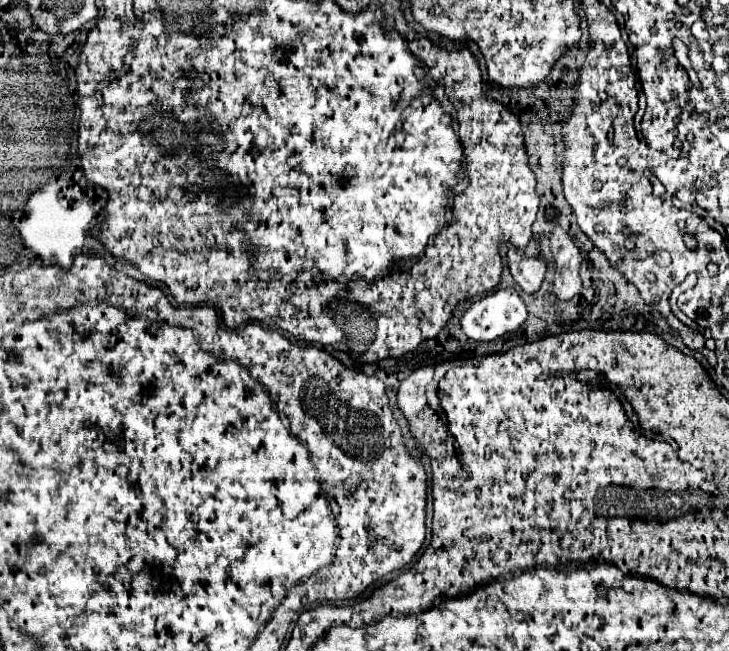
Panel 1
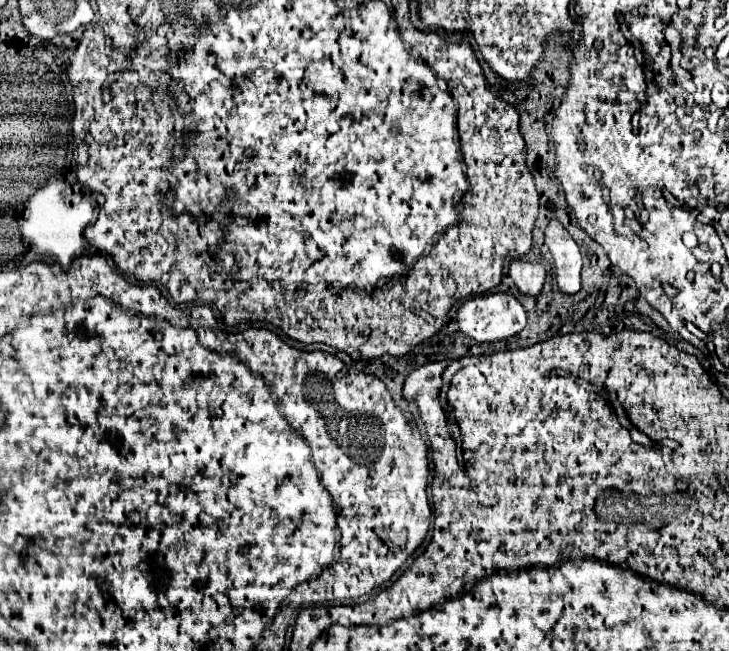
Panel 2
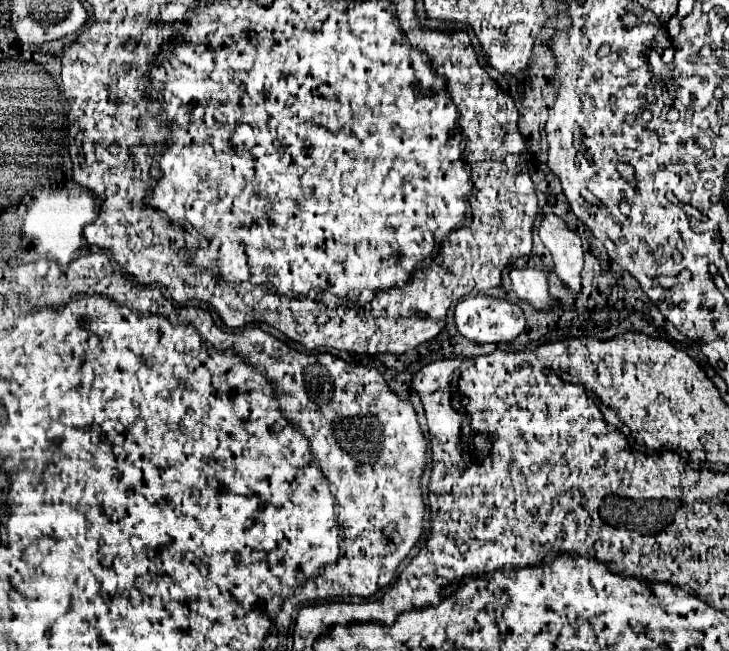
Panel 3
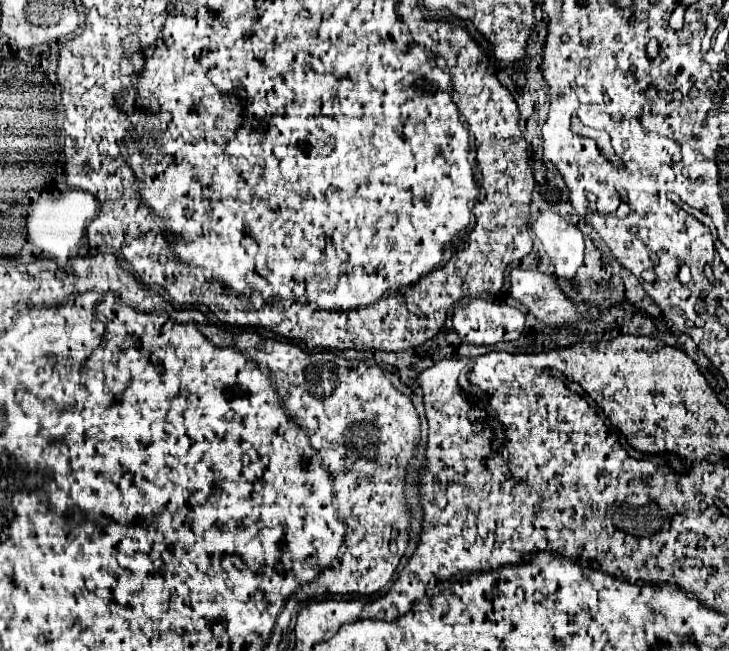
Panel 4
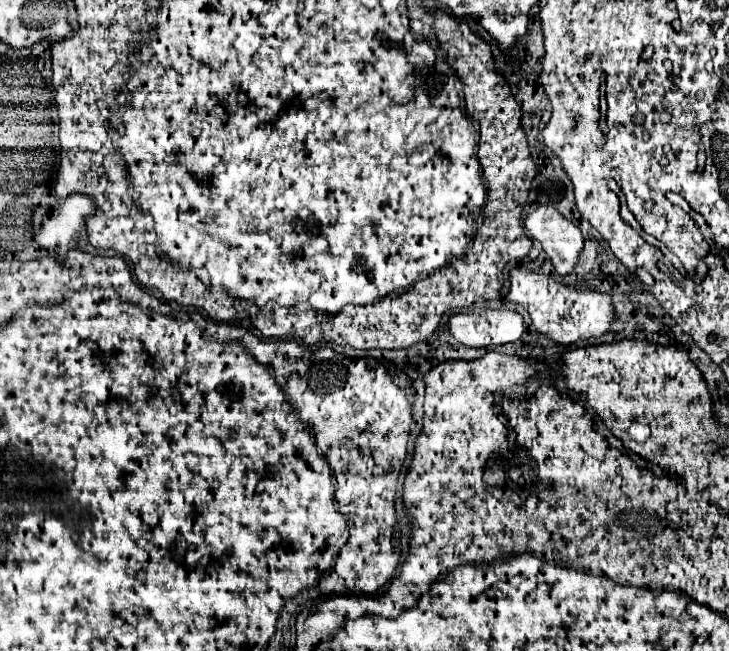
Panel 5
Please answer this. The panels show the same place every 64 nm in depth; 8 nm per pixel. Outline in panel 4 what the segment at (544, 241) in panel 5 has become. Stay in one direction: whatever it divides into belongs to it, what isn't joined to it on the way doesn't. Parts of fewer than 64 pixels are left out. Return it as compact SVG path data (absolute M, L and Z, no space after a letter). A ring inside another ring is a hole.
M550 210L542 212L532 222L532 232L542 242L544 250L548 252L550 260L554 262L556 276L574 280L584 260L582 232Z

